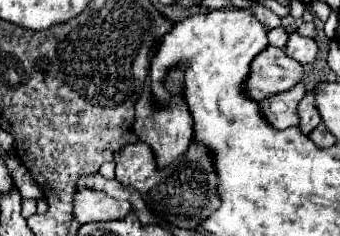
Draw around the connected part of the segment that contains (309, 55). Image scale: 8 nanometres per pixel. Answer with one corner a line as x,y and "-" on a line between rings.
293,30
293,32
289,32
289,40
287,40
287,46
285,46
285,52
293,60
297,60
301,64
307,64
307,62
315,60
315,56
317,56
317,44
315,44
313,38
299,36

